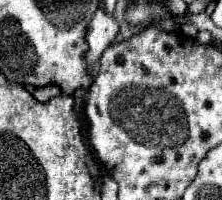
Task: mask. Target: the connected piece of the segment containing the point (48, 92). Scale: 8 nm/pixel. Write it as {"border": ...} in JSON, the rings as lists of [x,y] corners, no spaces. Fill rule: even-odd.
{"border":[[[45,86],[45,88],[35,88],[35,92],[33,92],[33,96],[39,100],[39,102],[47,102],[47,100],[51,100],[53,96],[59,96],[61,94],[61,90],[57,88],[57,86]]]}

